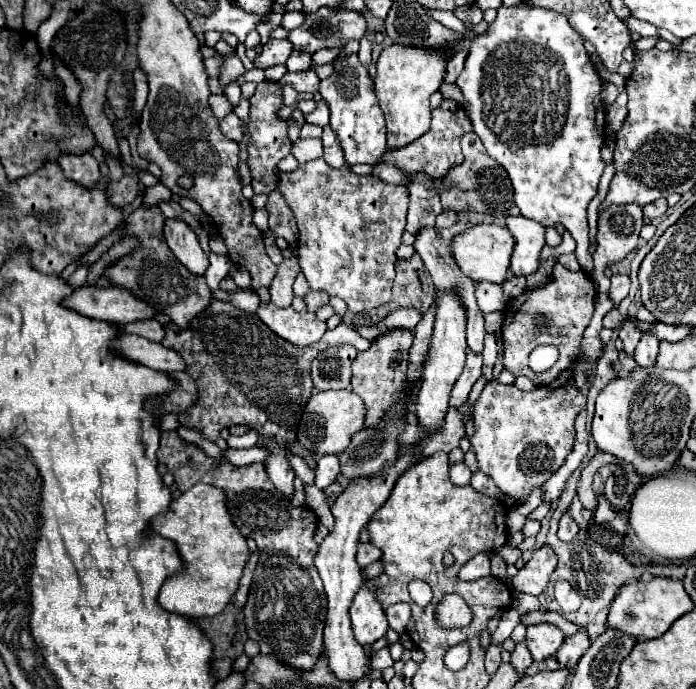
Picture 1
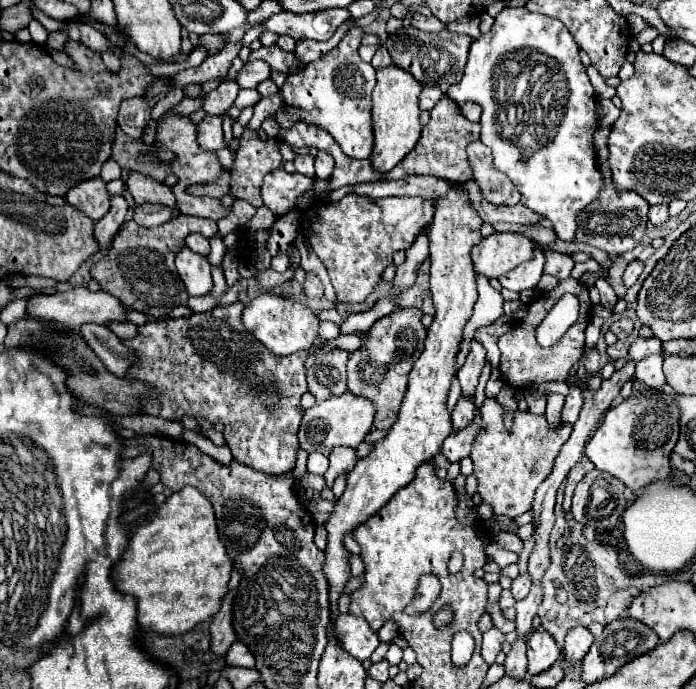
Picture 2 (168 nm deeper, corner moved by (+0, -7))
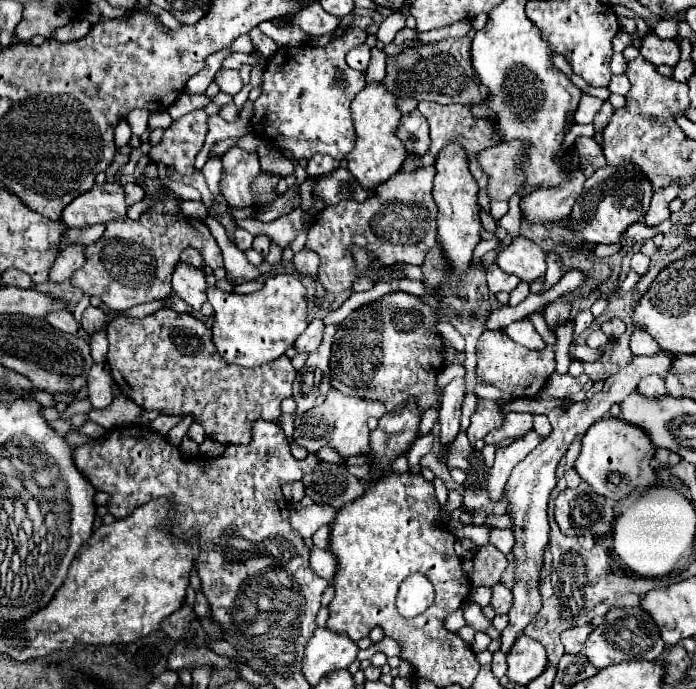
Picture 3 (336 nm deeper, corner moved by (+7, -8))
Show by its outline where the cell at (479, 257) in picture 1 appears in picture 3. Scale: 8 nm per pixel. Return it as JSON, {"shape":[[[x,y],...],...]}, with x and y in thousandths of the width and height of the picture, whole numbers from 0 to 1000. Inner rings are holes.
{"shape":[[[743,344],[728,361],[717,367],[717,388],[734,399],[743,399],[749,408],[763,411],[783,399],[783,364],[760,347]]]}

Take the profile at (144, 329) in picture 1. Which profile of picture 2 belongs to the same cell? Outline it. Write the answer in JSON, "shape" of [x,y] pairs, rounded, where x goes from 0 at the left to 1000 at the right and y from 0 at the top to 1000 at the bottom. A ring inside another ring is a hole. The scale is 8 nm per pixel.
{"shape":[[[161,467],[158,470],[158,479],[175,491],[175,493],[184,493],[190,488],[198,488],[198,473],[193,473],[190,467]]]}

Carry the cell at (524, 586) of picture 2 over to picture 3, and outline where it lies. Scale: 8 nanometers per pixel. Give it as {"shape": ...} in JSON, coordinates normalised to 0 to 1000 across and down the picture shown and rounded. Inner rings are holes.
{"shape":[[[714,846],[711,852],[705,852],[705,858],[708,858],[705,881],[711,884],[711,890],[714,890],[714,893],[728,890],[731,881],[734,881],[734,872],[737,872],[737,861],[734,861],[734,855],[728,855],[726,849]]]}

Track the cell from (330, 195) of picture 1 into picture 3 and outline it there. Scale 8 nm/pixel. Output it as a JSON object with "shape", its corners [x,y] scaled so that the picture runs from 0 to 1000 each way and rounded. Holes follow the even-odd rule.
{"shape":[[[622,239],[599,242],[591,251],[570,248],[570,254],[565,254],[559,263],[547,266],[547,271],[542,271],[539,280],[530,289],[524,289],[522,295],[513,295],[513,292],[484,295],[484,300],[470,300],[455,312],[453,324],[444,329],[441,358],[450,361],[461,373],[458,408],[464,411],[464,417],[473,425],[493,425],[493,422],[504,419],[507,376],[501,376],[501,364],[499,364],[501,353],[519,356],[519,358],[536,364],[542,370],[542,376],[547,376],[547,382],[559,382],[559,385],[565,385],[570,379],[591,382],[591,385],[608,382],[616,361],[628,353],[628,295],[622,289],[622,257],[625,257]]]}

